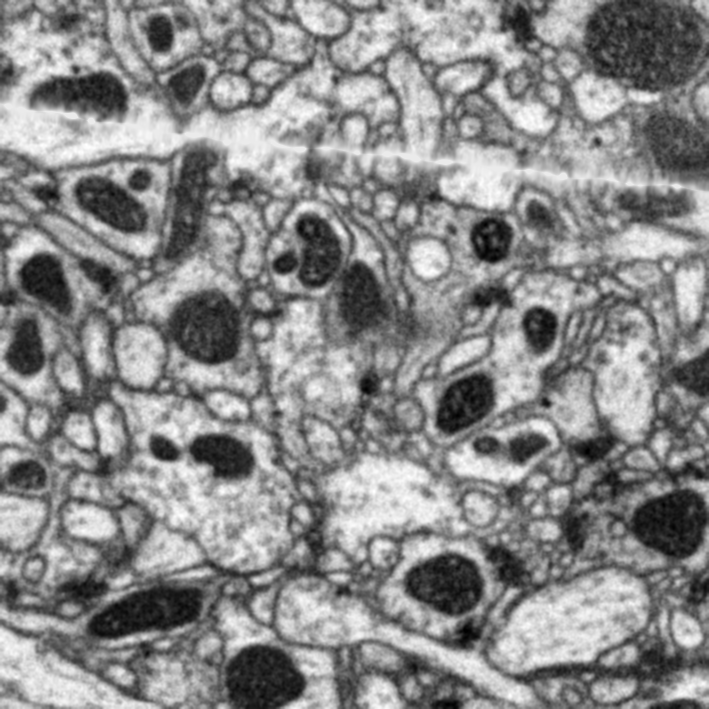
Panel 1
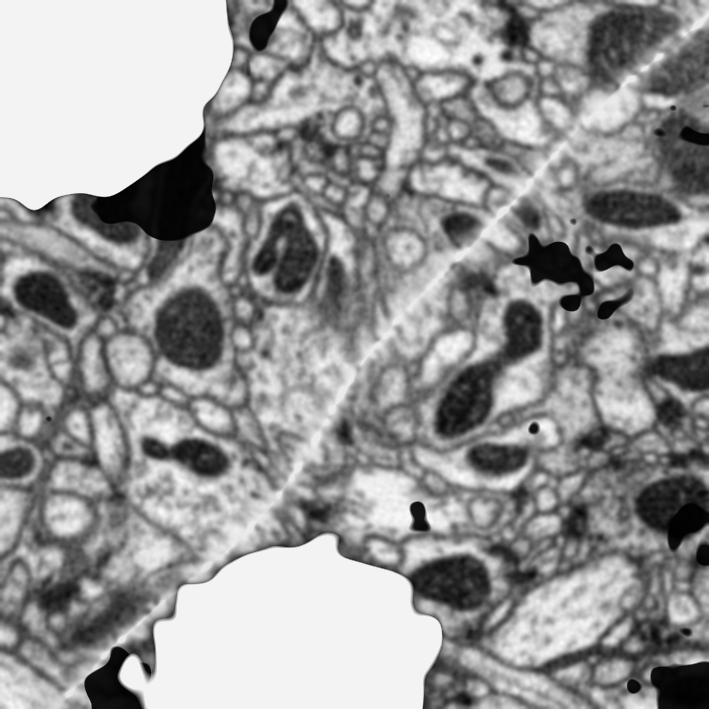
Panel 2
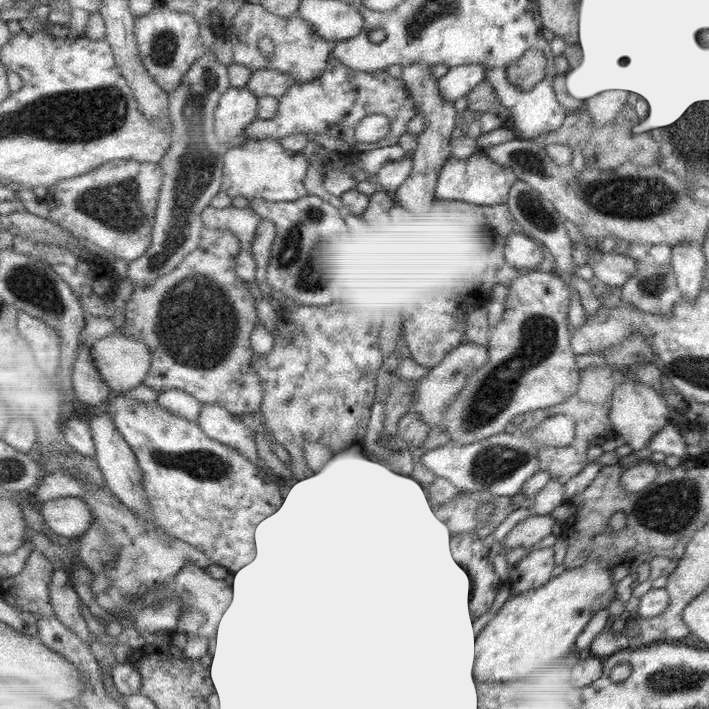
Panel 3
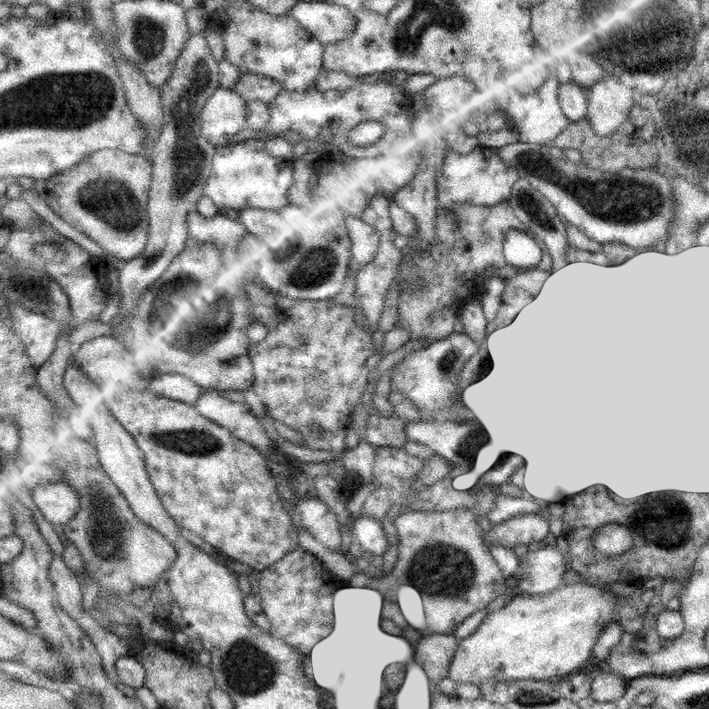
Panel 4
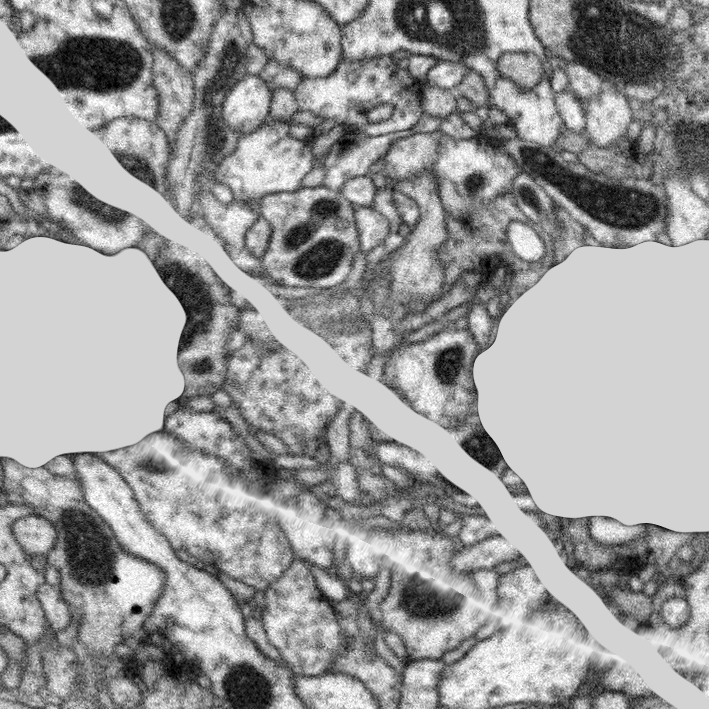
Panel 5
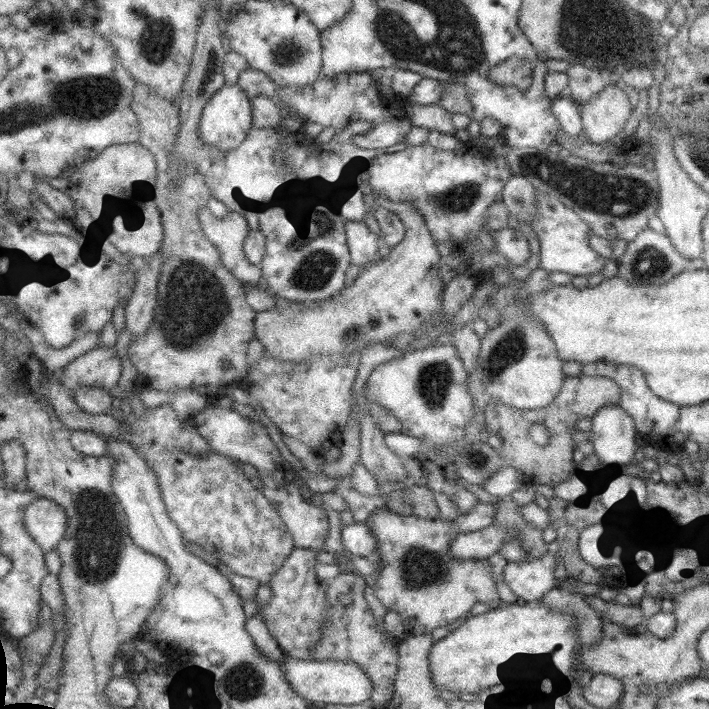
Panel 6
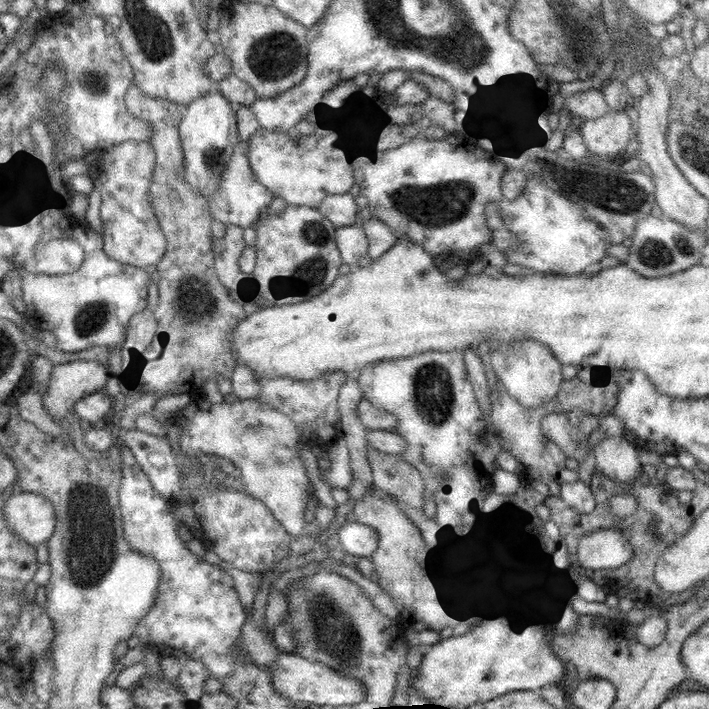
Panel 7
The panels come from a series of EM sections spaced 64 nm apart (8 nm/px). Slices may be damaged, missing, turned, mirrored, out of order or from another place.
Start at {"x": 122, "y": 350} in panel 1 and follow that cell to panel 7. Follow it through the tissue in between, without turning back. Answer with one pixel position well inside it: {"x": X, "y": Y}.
{"x": 70, "y": 383}

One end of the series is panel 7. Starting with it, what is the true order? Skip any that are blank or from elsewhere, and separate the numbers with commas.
7, 6, 5, 4, 3, 2, 1

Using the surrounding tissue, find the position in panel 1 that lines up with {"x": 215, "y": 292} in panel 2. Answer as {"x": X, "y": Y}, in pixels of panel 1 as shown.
{"x": 233, "y": 285}

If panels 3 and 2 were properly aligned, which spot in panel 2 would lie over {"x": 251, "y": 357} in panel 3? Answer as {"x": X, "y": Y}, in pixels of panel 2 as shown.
{"x": 235, "y": 356}

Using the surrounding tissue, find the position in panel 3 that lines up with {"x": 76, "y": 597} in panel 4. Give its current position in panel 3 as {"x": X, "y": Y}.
{"x": 76, "y": 609}

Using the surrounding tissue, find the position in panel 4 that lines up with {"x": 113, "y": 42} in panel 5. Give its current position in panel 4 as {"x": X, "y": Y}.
{"x": 84, "y": 75}

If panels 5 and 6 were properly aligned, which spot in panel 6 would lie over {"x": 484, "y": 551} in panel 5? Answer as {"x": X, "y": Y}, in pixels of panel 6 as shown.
{"x": 495, "y": 536}

